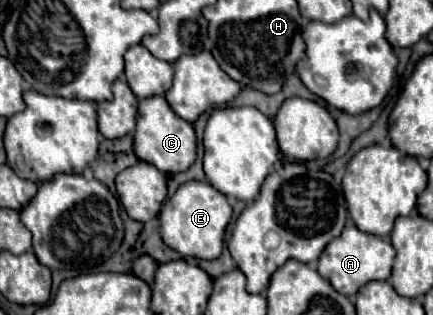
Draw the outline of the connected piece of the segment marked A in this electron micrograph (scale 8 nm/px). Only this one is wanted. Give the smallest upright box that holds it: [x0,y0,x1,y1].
[319,225,395,297]

